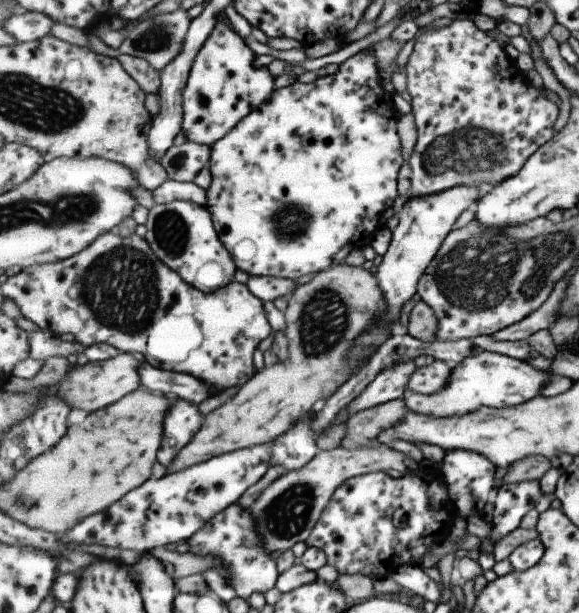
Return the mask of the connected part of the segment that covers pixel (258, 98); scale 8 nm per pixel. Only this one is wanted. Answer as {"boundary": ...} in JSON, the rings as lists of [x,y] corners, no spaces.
{"boundary":[[[219,22],[193,66],[189,84],[183,92],[187,140],[214,147],[253,110],[269,102],[275,94],[275,79],[270,66],[257,66],[255,50],[233,26]]]}

